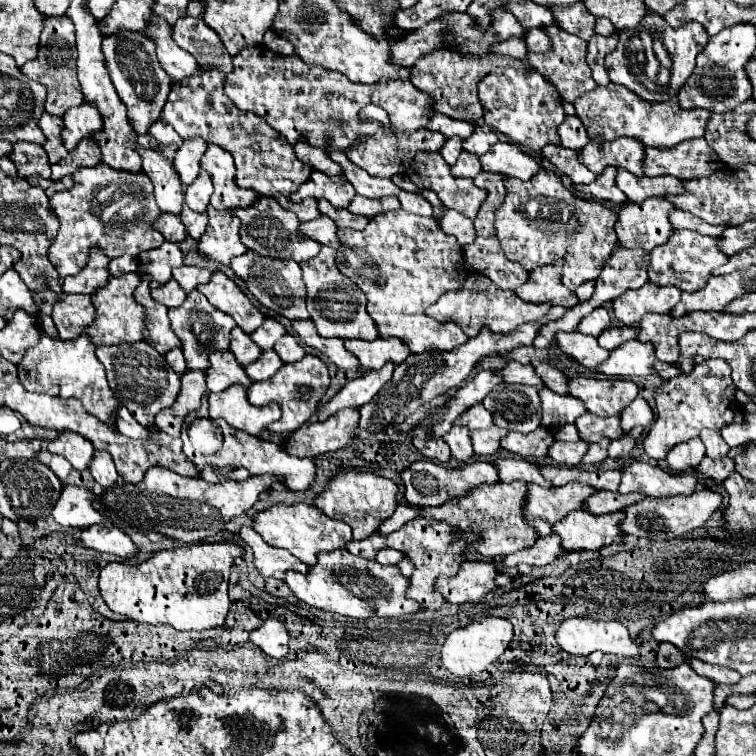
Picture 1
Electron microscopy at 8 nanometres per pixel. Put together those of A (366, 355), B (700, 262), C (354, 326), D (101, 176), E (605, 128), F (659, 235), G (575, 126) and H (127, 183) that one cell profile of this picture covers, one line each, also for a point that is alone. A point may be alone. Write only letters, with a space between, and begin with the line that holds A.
A
B
C
D H
E
F
G

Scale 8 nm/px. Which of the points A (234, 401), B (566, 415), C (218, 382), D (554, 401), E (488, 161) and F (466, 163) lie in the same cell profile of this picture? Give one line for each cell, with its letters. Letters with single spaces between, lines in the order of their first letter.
A
B D
C
E
F

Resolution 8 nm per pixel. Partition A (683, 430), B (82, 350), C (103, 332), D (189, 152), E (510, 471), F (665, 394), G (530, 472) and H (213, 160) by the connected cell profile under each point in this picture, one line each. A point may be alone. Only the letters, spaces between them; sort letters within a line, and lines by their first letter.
A F
B
C
D
E G
H

